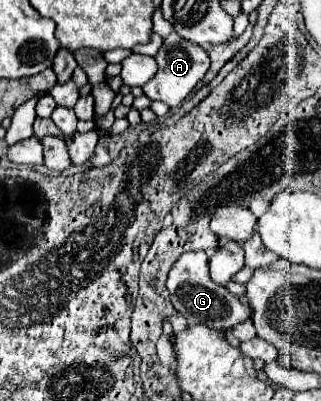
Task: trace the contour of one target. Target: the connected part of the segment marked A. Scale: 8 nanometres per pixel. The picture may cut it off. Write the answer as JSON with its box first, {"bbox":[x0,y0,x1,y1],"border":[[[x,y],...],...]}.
{"bbox":[143,32,209,108],"border":[[[171,32],[167,36],[167,40],[163,40],[163,46],[159,48],[155,60],[159,64],[159,70],[143,86],[143,90],[145,90],[145,94],[151,100],[161,100],[161,102],[169,104],[171,108],[179,106],[187,98],[187,94],[197,86],[197,82],[205,76],[205,72],[209,70],[209,56],[207,56],[207,52],[201,46],[181,38],[177,32]]]}

